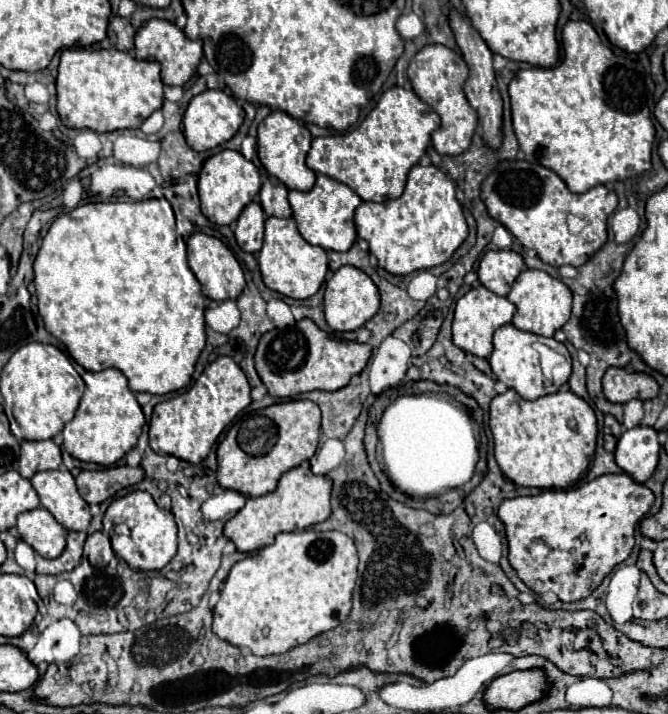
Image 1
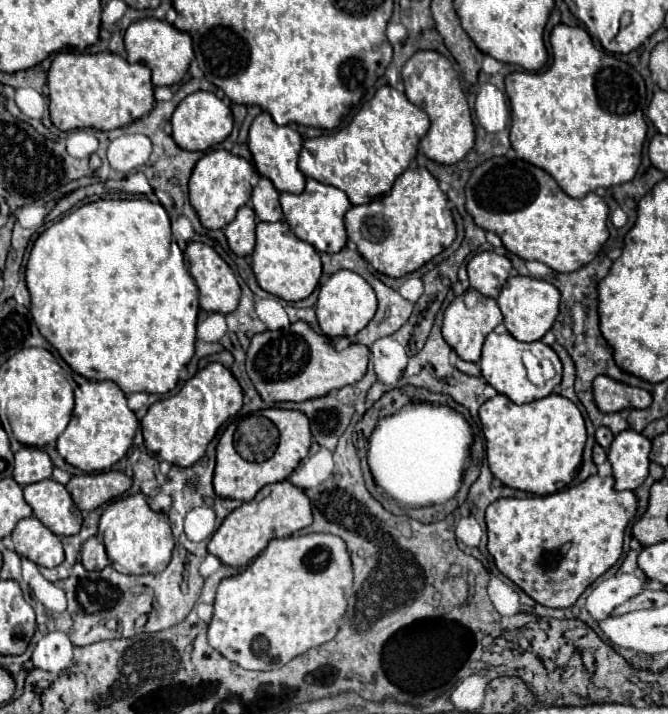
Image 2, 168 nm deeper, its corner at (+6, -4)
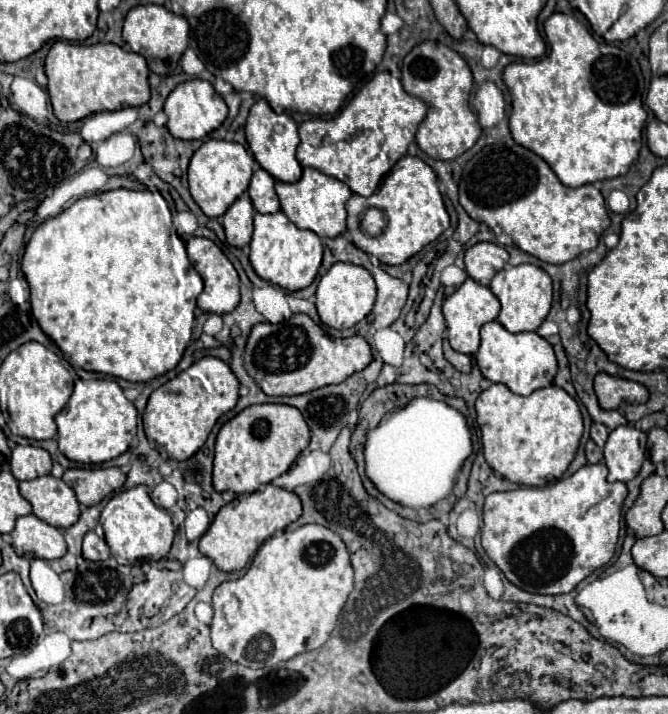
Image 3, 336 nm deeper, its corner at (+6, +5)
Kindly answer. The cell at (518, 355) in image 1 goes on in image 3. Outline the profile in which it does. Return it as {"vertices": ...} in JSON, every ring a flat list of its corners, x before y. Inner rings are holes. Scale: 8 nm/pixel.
{"vertices":[[487,322,481,328,481,346,475,354,475,360,487,380,493,384,505,384,511,392,521,396,529,396,543,386,551,386,557,374,557,358,545,338,541,338,537,332,513,334,499,322]]}

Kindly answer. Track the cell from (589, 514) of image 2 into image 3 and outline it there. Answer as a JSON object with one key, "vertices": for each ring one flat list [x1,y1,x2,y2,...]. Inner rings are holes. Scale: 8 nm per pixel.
{"vertices":[[585,464,573,476,543,488,489,494,481,544,515,586,535,594,567,594,613,558,625,498,627,486,609,484,605,464]]}

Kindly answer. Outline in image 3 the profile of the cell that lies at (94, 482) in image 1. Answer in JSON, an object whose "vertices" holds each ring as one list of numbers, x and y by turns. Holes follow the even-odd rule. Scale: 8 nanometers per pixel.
{"vertices":[[117,466,109,468,71,468,65,470,63,480,75,490,77,500,85,506,99,504,107,494,125,484,125,474]]}

